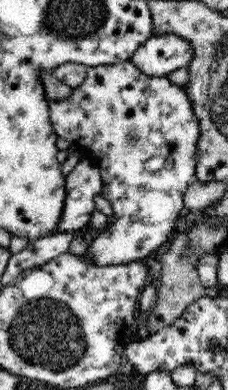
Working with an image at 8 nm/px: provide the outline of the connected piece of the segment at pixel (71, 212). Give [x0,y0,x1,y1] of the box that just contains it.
[52,160,103,234]

